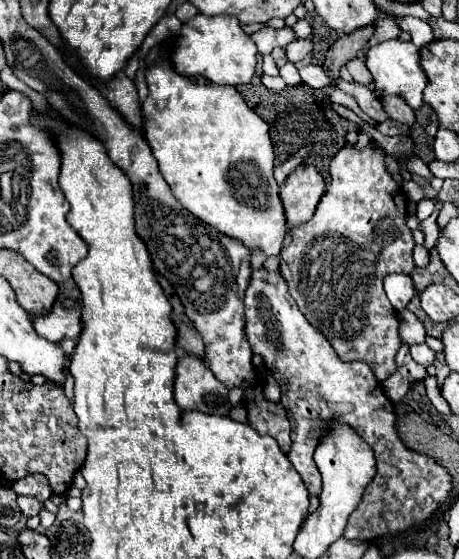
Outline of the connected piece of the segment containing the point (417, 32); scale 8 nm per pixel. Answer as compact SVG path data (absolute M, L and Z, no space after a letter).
M396 18L398 22L400 22L400 28L404 30L404 32L410 32L412 34L412 42L416 44L416 46L424 46L426 42L432 42L434 40L434 32L432 32L432 28L426 24L426 22L422 22L420 18Z

